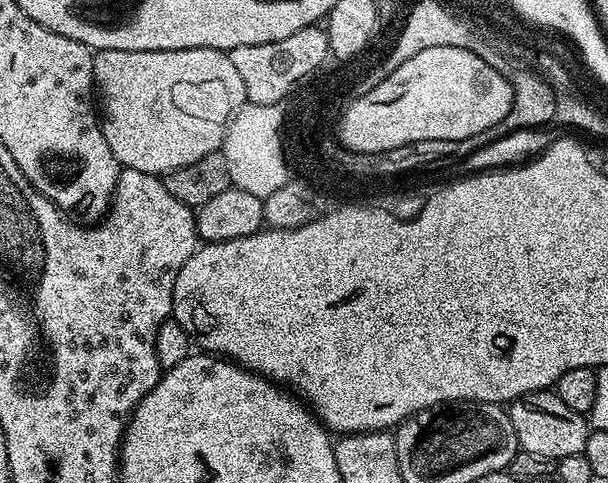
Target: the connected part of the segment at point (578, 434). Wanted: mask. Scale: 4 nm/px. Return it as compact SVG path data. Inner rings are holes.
M551 389L515 398L507 407L507 411L510 424L514 424L514 436L518 436L521 450L557 460L584 452L590 433L589 419L574 412L574 408L567 404L562 404L562 400Z

